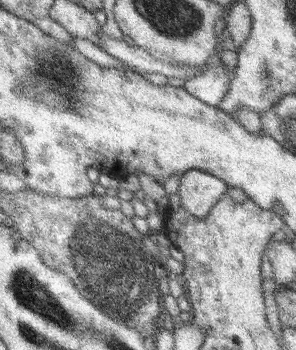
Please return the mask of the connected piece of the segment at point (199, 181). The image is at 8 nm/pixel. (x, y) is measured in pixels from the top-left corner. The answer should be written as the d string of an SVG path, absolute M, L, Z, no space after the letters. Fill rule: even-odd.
M194 169L180 178L177 193L185 210L194 217L207 218L229 188L230 185L215 174Z

